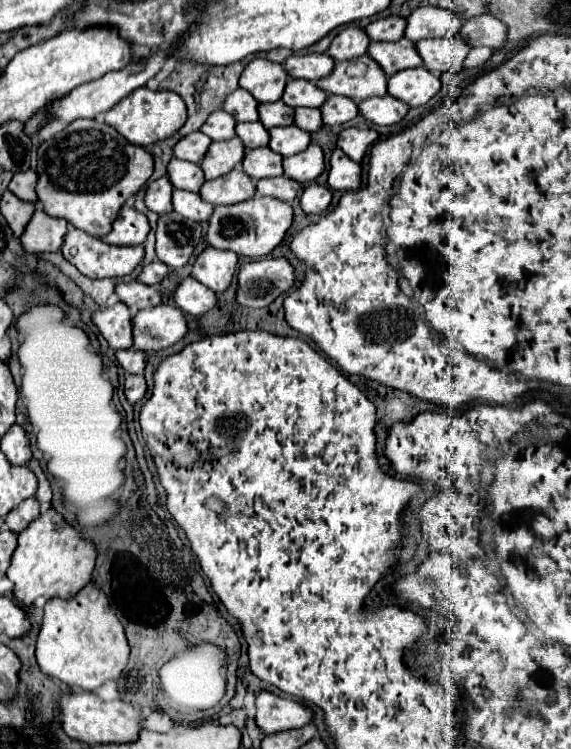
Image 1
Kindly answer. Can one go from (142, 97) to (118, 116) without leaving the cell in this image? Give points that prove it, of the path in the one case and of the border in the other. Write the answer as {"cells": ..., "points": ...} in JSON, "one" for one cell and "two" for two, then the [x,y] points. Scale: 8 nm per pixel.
{"cells":"one","points":[[122,125]]}

